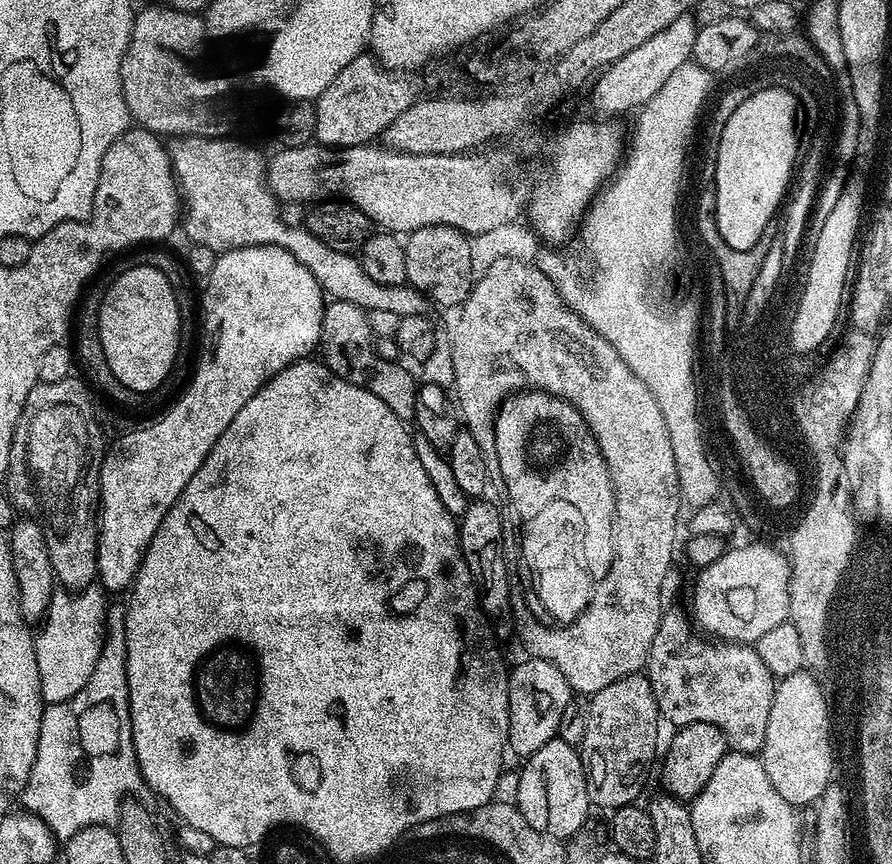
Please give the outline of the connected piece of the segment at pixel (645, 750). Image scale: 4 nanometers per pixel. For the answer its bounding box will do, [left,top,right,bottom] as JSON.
[578,674,662,810]

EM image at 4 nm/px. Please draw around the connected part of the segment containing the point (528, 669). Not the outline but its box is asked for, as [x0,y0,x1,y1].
[507,658,573,758]

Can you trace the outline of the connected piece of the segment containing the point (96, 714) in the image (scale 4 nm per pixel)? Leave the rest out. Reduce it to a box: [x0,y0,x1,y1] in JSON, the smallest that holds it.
[22,603,142,842]

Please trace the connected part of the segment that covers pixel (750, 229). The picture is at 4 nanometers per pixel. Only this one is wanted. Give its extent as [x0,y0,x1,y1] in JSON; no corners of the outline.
[714,86,798,250]

